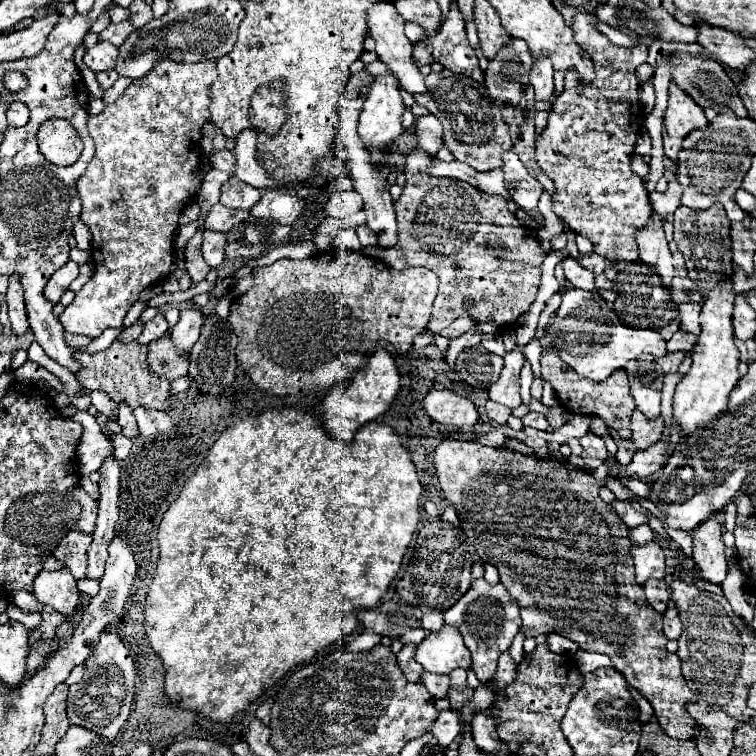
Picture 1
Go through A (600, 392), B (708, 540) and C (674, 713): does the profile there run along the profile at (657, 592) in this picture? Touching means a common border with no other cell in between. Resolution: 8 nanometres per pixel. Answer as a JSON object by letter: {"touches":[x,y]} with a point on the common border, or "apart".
{"A":"apart","B":"apart","C":{"touches":[649,602]}}

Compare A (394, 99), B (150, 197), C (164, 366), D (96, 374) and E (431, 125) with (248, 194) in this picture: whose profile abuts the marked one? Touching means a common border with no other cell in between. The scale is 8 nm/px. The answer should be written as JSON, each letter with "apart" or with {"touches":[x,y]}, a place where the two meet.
{"A":"apart","B":"apart","C":"apart","D":"apart","E":"apart"}

